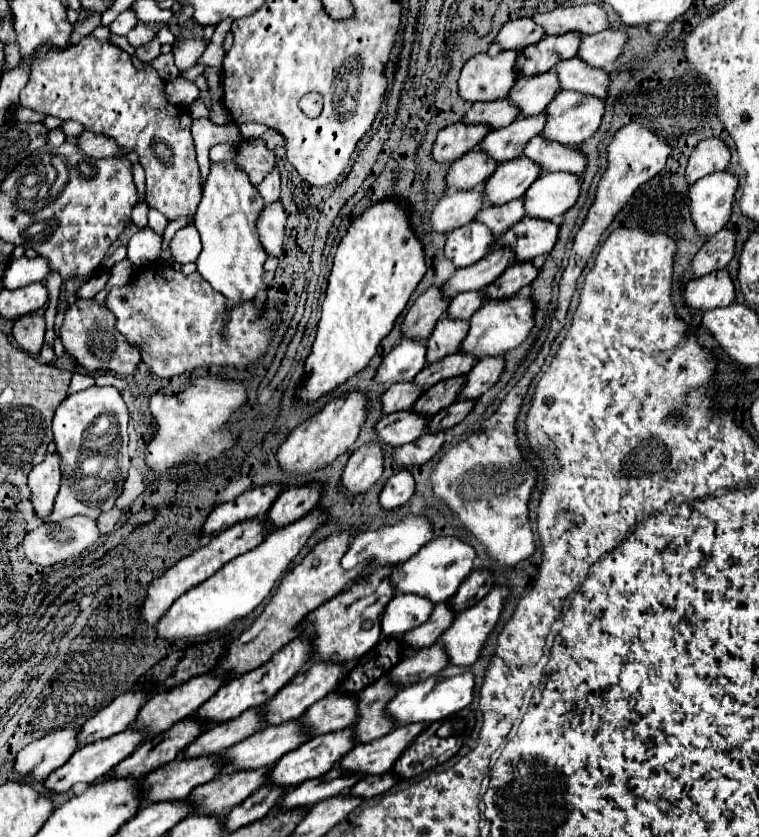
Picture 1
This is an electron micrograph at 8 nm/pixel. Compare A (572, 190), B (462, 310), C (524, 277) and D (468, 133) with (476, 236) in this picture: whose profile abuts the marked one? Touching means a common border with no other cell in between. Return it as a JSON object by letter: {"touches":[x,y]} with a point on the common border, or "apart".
{"A":"apart","B":"apart","C":"apart","D":"apart"}

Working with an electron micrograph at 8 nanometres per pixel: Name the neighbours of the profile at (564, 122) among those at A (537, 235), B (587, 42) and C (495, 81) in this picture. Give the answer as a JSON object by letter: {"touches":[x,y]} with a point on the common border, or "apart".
{"A":"apart","B":"apart","C":"apart"}

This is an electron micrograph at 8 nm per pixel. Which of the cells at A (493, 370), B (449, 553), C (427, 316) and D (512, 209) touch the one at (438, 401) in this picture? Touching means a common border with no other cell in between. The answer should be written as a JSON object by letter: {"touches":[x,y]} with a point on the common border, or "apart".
{"A":{"touches":[463,386]},"B":"apart","C":"apart","D":"apart"}

